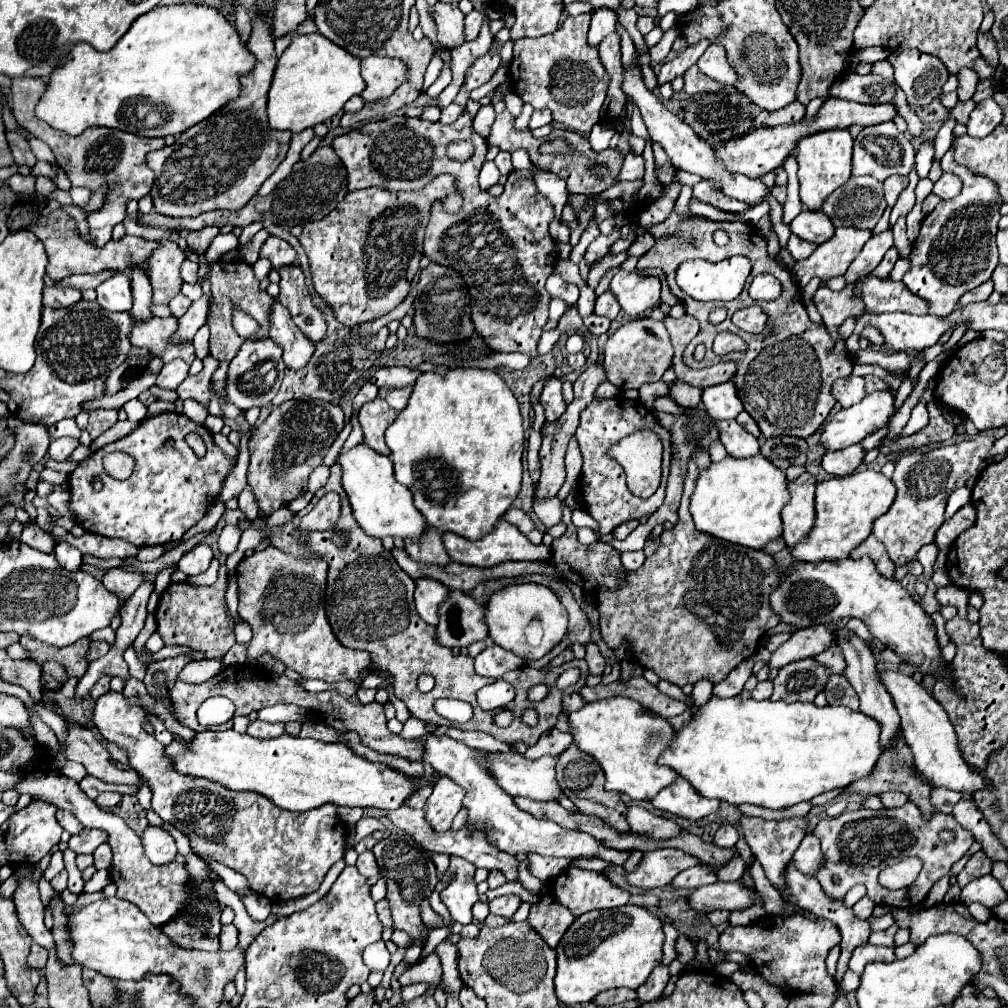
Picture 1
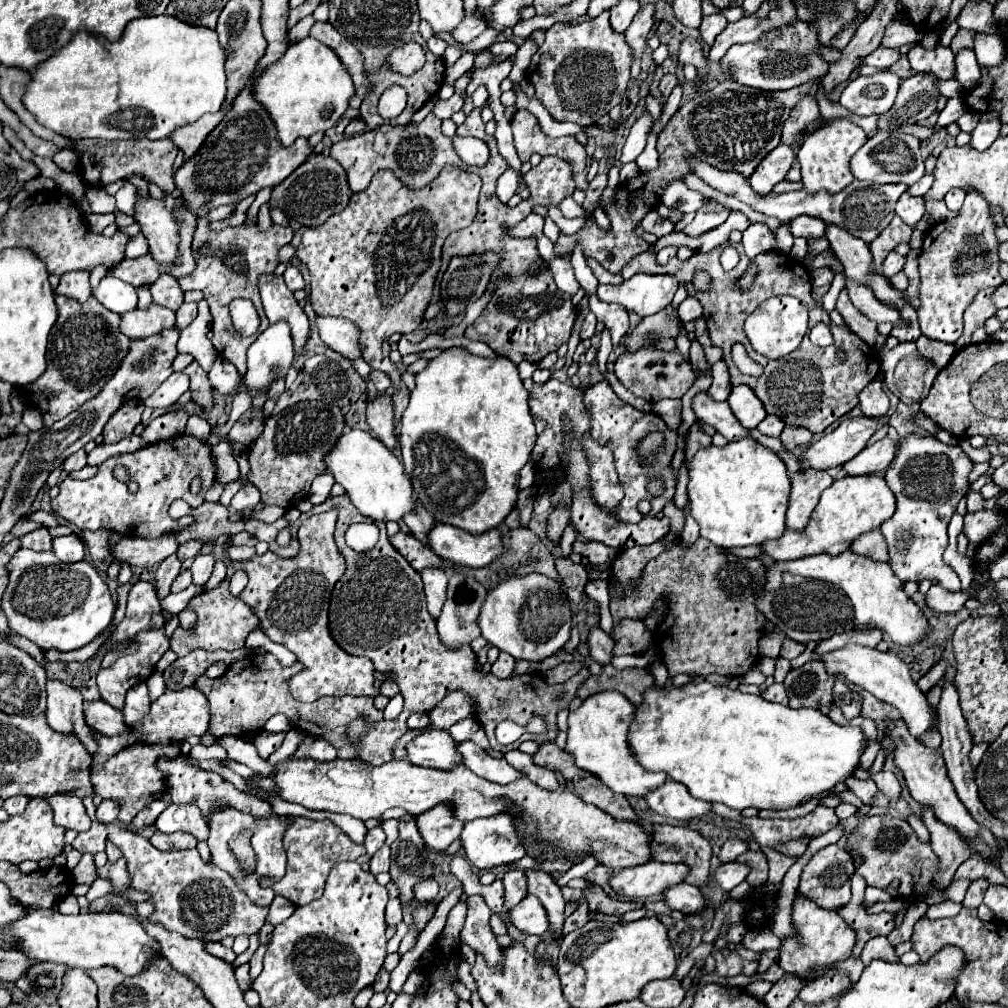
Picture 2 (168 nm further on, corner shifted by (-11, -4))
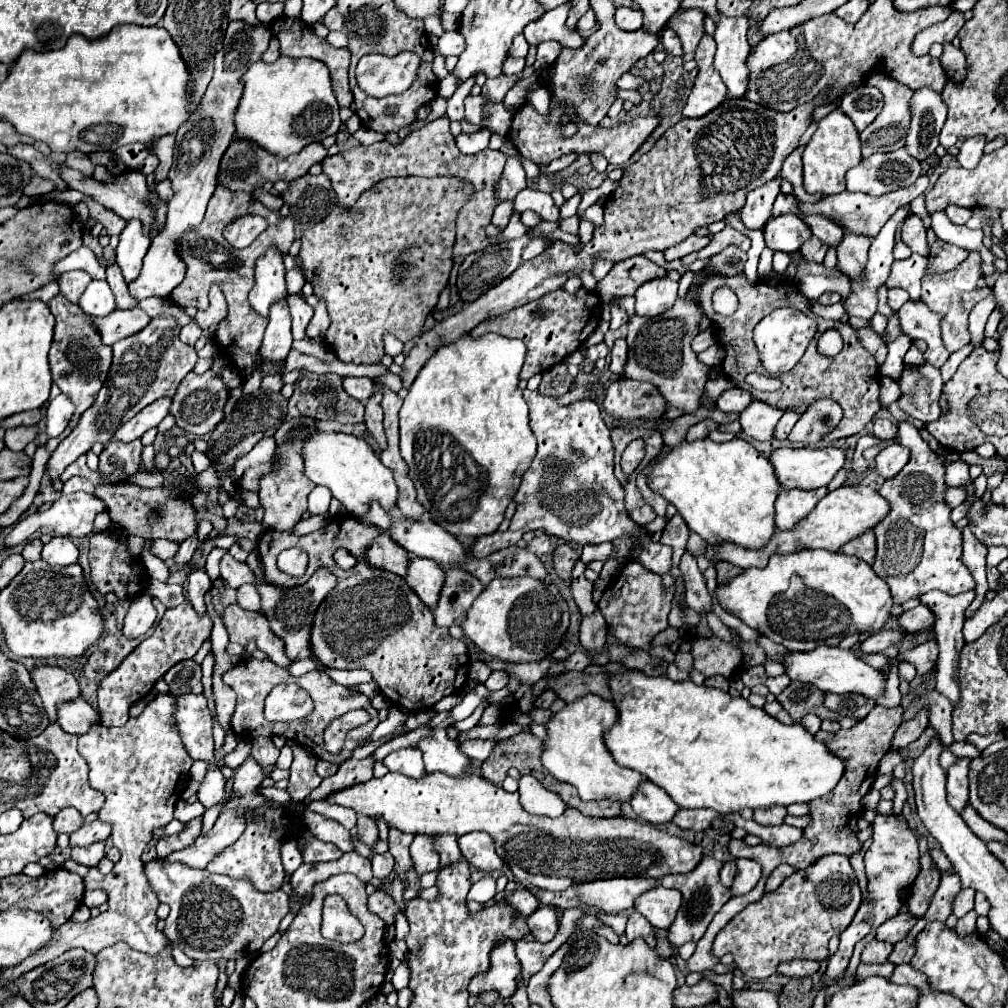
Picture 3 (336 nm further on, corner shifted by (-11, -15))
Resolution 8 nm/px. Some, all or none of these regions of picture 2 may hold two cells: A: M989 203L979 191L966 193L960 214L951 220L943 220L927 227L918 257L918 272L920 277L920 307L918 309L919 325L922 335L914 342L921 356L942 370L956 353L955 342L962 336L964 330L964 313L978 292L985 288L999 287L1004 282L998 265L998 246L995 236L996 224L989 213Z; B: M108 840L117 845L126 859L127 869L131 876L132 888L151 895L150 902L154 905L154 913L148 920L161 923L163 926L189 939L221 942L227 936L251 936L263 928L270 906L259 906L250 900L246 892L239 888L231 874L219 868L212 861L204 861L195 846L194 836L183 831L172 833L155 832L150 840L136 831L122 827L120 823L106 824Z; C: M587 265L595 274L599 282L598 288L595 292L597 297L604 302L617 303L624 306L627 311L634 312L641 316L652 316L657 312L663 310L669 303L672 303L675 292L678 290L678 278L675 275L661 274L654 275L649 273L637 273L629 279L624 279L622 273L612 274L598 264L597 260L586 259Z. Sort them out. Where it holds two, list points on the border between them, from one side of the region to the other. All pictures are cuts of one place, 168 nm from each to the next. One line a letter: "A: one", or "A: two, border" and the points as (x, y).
A: two, border (922, 335), (931, 340), (943, 341), (953, 345)
B: two, border (150, 840), (158, 849), (163, 850), (194, 847)
C: two, border (624, 281), (618, 284), (599, 284)

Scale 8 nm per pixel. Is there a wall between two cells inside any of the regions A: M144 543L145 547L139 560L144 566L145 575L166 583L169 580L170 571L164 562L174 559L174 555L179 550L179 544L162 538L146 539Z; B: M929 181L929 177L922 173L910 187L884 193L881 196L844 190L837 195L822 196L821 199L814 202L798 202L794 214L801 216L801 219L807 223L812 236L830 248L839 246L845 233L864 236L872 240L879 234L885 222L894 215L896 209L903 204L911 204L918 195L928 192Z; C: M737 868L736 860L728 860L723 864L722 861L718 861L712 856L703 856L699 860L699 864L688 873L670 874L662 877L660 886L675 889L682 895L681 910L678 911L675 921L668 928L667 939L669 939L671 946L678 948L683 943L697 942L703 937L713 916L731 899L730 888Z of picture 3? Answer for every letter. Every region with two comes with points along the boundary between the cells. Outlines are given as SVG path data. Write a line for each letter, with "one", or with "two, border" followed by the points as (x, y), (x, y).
A: two, border (151, 540), (149, 550), (163, 562)
B: two, border (801, 216), (803, 214), (821, 214), (837, 224), (845, 232)
C: two, border (723, 864), (718, 872), (719, 880), (724, 886), (729, 888)

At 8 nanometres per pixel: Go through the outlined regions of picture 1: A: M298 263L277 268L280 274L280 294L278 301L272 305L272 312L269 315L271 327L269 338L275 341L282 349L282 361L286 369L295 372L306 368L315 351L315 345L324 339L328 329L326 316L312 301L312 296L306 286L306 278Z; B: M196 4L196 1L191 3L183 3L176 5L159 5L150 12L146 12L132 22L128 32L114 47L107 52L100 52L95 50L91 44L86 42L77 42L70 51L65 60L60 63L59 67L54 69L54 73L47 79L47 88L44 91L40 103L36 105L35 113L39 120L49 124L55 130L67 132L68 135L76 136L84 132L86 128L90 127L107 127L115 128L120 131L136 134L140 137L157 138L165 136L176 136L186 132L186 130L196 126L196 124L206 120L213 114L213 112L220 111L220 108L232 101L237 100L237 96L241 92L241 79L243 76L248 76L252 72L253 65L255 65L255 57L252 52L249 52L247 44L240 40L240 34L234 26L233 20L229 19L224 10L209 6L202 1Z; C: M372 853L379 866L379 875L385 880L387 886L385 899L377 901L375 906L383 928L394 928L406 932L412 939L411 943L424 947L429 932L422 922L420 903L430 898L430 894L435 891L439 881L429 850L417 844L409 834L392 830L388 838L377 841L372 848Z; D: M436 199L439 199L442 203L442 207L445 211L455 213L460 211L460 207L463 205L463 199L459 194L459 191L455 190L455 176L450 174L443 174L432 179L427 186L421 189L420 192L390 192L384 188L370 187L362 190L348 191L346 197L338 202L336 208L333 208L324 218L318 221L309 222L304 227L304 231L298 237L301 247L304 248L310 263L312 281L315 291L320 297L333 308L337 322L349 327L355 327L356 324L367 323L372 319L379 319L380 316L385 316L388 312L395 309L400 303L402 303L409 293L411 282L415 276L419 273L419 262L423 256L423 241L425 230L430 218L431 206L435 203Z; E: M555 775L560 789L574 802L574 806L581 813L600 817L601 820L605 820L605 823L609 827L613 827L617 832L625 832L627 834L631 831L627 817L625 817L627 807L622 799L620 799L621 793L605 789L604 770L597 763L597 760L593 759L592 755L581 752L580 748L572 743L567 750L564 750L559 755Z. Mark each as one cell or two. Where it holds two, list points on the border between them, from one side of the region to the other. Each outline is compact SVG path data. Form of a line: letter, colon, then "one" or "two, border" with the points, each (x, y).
A: two, border (279, 300), (289, 312), (293, 323), (315, 344)
B: one
C: two, border (385, 899), (389, 904), (393, 927)
D: one
E: one

